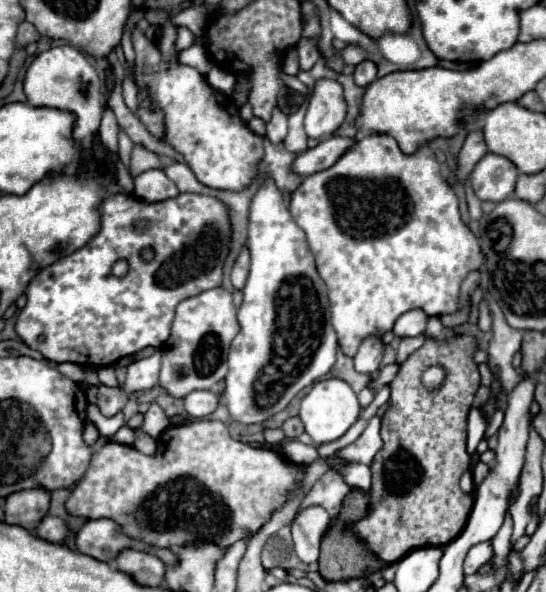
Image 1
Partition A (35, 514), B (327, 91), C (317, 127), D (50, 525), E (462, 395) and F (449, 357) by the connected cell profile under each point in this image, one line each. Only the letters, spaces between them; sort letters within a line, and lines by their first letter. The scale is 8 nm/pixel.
A
B C
D
E F

